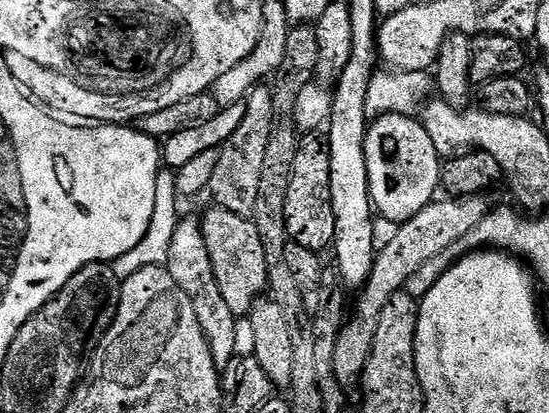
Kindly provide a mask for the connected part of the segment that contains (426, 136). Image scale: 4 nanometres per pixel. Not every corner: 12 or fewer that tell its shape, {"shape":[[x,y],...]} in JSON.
{"shape":[[381,114],[364,156],[393,224],[435,201],[442,162],[417,117]]}

